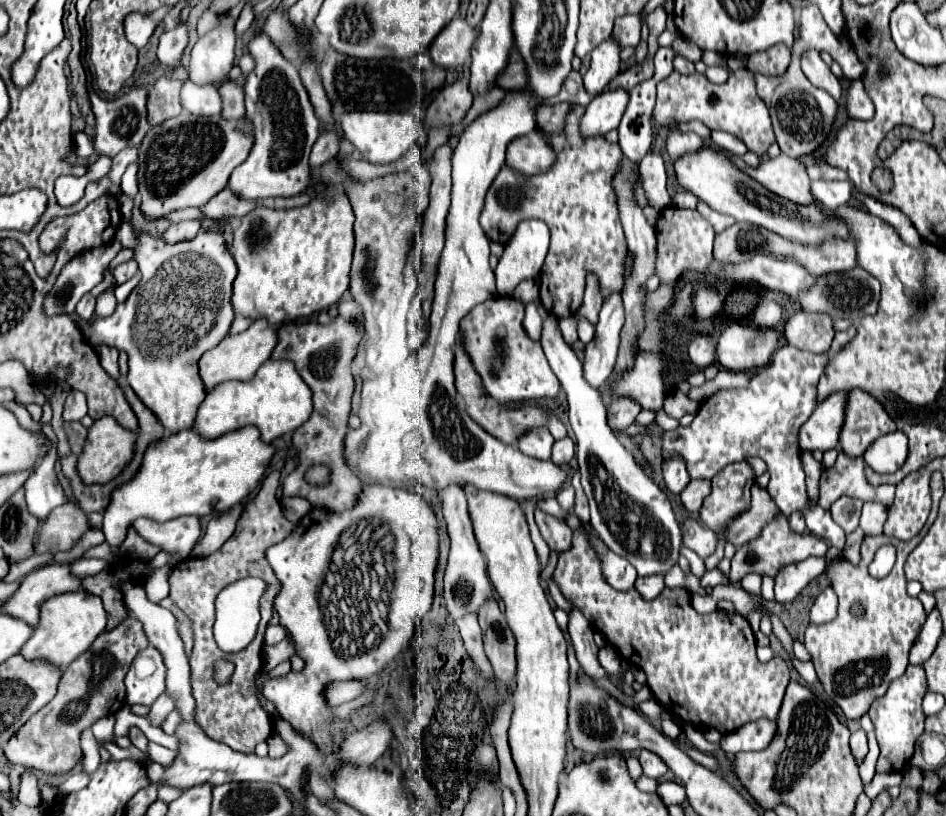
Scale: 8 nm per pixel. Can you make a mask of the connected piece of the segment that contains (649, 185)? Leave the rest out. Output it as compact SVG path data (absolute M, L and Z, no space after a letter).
M649 152L641 162L639 162L643 186L647 188L647 196L651 200L651 206L657 212L663 212L667 206L671 206L671 196L667 194L667 174L663 166L663 158L659 154Z

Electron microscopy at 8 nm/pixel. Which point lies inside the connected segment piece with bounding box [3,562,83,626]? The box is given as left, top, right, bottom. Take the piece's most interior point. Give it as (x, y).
(44, 583)

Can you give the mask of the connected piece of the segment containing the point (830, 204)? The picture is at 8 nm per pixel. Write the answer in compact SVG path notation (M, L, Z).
M813 180L811 182L811 196L825 210L837 210L851 200L851 182Z

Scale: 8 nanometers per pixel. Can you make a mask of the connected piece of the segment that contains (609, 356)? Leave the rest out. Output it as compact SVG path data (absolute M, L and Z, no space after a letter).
M615 292L605 298L599 314L597 334L593 342L589 342L585 348L585 364L583 364L585 378L595 388L603 386L603 382L609 378L615 366L619 332L623 328L623 322L625 318L623 318L621 292Z

